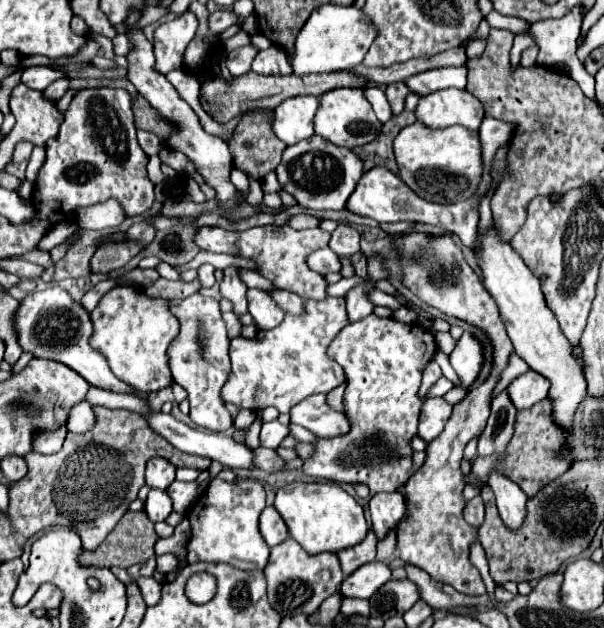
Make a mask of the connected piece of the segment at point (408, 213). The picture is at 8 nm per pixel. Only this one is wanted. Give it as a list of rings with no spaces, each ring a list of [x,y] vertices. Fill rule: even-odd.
[[[372,168],[368,170],[362,180],[358,182],[356,190],[352,192],[352,196],[348,198],[346,208],[354,214],[360,216],[368,216],[374,218],[376,222],[426,222],[432,226],[440,226],[452,234],[456,234],[464,246],[468,246],[470,250],[474,248],[474,240],[476,240],[476,228],[478,228],[478,202],[476,196],[458,202],[458,204],[434,204],[434,202],[426,202],[424,198],[416,196],[396,174],[392,174],[386,168]]]

